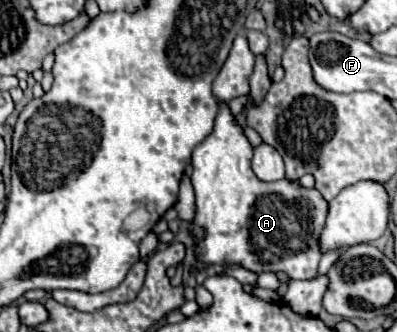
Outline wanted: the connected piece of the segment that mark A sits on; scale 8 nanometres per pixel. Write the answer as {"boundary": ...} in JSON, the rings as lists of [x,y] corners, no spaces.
{"boundary":[[[225,103],[219,105],[219,115],[215,119],[215,127],[211,135],[205,137],[193,151],[193,175],[195,187],[195,217],[189,223],[189,233],[195,237],[195,257],[205,265],[239,265],[253,273],[285,273],[291,279],[313,279],[317,275],[317,265],[321,259],[319,235],[325,225],[329,203],[323,195],[313,187],[305,189],[299,181],[289,183],[265,183],[257,179],[251,169],[251,143],[243,135],[243,129],[235,123],[229,107]]]}

